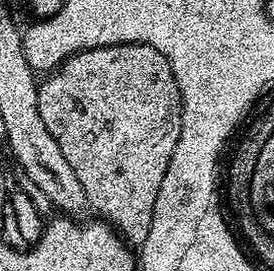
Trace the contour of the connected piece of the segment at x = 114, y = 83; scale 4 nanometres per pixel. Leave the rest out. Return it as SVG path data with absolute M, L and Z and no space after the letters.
M116 44L115 46L99 46L91 50L76 52L61 63L60 68L53 69L38 83L39 118L43 118L43 126L51 130L51 138L59 142L59 150L63 150L63 158L75 170L75 178L83 185L83 194L87 194L89 208L100 219L110 224L114 232L129 246L139 246L147 242L147 230L151 230L151 214L155 214L155 198L159 198L159 186L163 186L163 174L167 174L167 166L171 166L171 154L175 154L175 142L179 142L181 129L181 95L175 82L175 74L171 70L171 62L155 50L155 46L146 44Z

